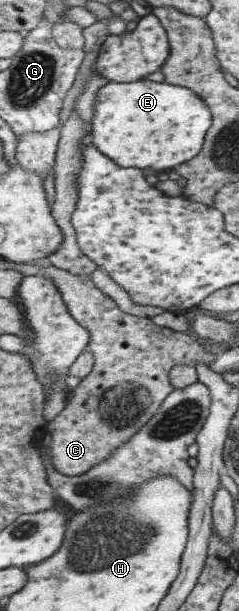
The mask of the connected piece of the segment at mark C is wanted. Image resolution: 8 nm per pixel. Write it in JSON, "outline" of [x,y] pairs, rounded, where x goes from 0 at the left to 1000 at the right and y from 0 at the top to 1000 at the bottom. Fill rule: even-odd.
{"outline":[[[134,429],[121,430],[121,452],[205,455],[264,483],[264,491],[289,501],[289,511],[381,545],[368,573],[385,576],[402,591],[393,604],[297,640],[280,668],[230,687],[201,691],[192,699],[213,714],[218,743],[238,769],[280,781],[339,779],[389,768],[397,761],[439,755],[448,748],[464,748],[460,743],[498,728],[540,722],[649,681],[686,661],[686,655],[736,637],[711,619],[724,601],[757,596],[812,597],[828,592],[883,599],[912,581],[874,578],[782,545],[657,534],[623,519],[515,511],[473,488],[431,481],[423,471],[406,471],[381,448],[297,447],[218,434],[163,437]]]}

